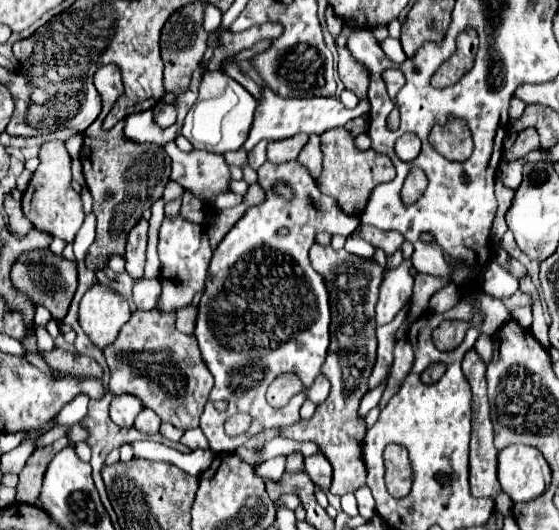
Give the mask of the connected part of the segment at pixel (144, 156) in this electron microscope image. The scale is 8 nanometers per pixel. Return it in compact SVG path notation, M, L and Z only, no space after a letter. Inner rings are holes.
M114 65L100 66L94 73L94 85L102 95L102 113L98 119L84 131L84 145L80 151L80 163L84 169L86 187L94 199L96 215L96 239L88 249L86 265L88 269L102 269L110 253L124 253L126 235L134 223L142 217L142 211L150 205L150 199L162 197L162 191L170 179L170 157L158 145L140 145L126 141L123 132L123 120L110 131L102 129L102 119L110 111L116 99L124 93L121 71ZM106 189L114 191L112 199L106 199Z

